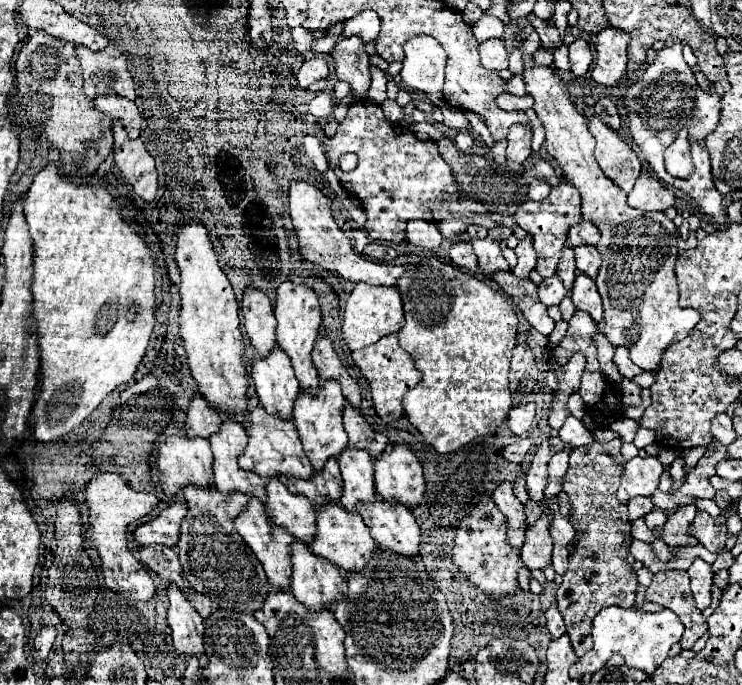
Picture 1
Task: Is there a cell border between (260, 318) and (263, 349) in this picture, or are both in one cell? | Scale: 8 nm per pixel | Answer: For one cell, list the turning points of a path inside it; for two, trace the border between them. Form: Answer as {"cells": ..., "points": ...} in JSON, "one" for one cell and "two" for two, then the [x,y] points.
{"cells":"one","points":[[263,333]]}

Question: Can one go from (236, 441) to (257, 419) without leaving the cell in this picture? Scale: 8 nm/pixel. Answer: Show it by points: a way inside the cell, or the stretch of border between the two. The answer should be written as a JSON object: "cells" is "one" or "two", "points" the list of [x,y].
{"cells":"two","points":[[245,425],[248,445],[244,454],[238,458],[238,464],[242,470],[256,473],[258,476],[268,480]]}

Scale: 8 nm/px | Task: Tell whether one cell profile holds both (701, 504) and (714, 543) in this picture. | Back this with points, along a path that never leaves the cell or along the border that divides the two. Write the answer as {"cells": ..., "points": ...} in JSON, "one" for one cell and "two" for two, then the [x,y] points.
{"cells":"two","points":[[697,510],[705,512],[709,514],[709,516],[712,516],[713,518],[718,518],[723,513]]}

